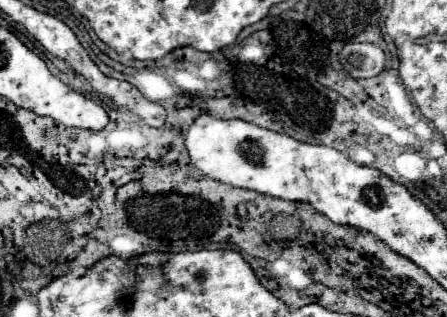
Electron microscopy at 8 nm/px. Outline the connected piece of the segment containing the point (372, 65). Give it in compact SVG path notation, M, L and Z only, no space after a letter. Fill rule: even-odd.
M364 42L364 44L346 44L344 50L340 52L340 56L342 56L342 64L344 64L346 72L352 78L372 78L372 76L376 76L384 70L384 62L386 62L384 52L378 46L368 44L368 42ZM350 54L360 54L362 56L362 66L360 68L354 68L346 62L346 58Z

